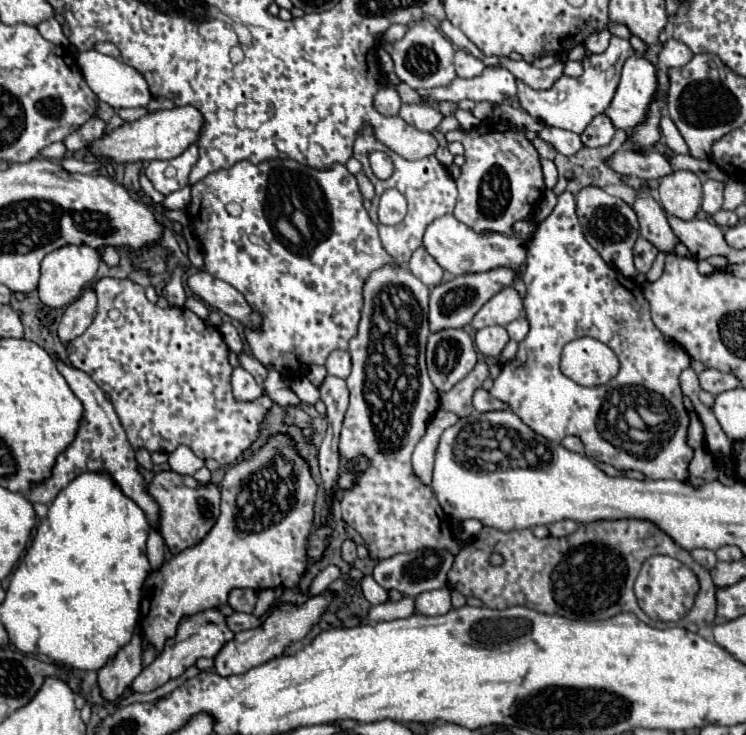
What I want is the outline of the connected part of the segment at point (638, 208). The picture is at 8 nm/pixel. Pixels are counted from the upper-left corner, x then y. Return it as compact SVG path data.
M642 186L638 190L636 202L634 202L634 212L638 214L638 222L640 222L640 234L652 242L658 250L662 252L672 252L674 246L678 244L678 238L674 236L668 220L666 220L666 212L660 208L660 204L650 196L648 188Z

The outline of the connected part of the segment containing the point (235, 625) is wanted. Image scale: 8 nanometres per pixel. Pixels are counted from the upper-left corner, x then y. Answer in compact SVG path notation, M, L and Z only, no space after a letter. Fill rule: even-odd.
M234 612L232 616L226 616L226 624L232 632L240 632L240 630L248 630L248 628L256 628L260 626L260 620L254 614L242 614L242 612Z

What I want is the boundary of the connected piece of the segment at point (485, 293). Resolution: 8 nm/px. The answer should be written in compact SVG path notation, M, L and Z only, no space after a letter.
M496 268L482 274L456 276L450 282L434 286L430 292L430 312L428 312L430 332L468 326L474 314L478 312L478 308L482 308L482 304L486 304L486 300L490 300L504 286L512 286L512 280L514 280L514 272L510 268Z

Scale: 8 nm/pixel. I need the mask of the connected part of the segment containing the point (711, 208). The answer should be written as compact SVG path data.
M706 180L704 182L702 210L706 214L712 216L722 208L722 192L724 192L724 182L718 182L718 180Z

